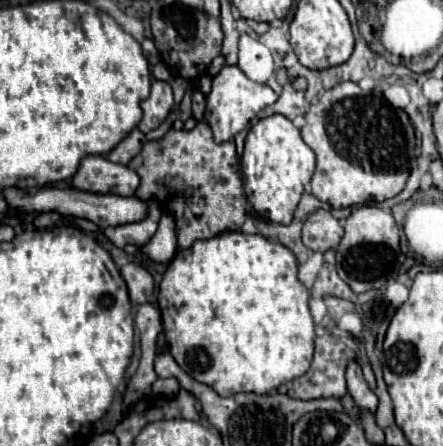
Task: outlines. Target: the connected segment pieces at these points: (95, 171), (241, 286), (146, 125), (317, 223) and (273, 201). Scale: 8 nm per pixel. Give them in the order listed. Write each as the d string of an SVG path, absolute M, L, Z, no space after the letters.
M89 155L81 159L71 185L79 191L131 197L139 187L139 175L127 165L107 161L107 157Z
M231 231L231 233L221 233L213 239L207 241L197 241L185 255L185 251L177 251L177 255L171 259L163 281L159 285L159 311L161 311L161 319L163 319L163 331L167 337L167 345L171 355L175 357L177 365L189 373L193 379L197 379L199 383L209 385L211 389L215 389L221 395L233 395L233 393L271 393L275 391L281 383L289 383L295 377L301 377L313 359L313 339L315 339L315 325L309 313L309 289L297 279L297 259L295 255L279 245L279 243L271 243L269 239L261 237L261 235L245 235L239 231Z
M153 81L151 95L141 103L141 109L143 109L143 119L139 121L139 129L143 133L149 133L151 129L159 127L161 121L173 109L173 91L169 83Z
M317 209L315 213L311 213L303 225L303 243L311 251L325 253L329 249L337 249L341 237L343 237L343 227L325 209Z
M271 115L257 121L247 137L241 157L243 191L255 213L267 221L289 225L305 185L315 171L315 153L305 145L299 129L283 115Z

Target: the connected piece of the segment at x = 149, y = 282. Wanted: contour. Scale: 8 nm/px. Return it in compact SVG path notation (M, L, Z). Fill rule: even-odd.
M127 263L121 267L121 277L127 283L133 305L141 305L141 303L149 301L149 297L153 293L153 277L149 275L147 269L143 269L141 265L135 265L135 263Z

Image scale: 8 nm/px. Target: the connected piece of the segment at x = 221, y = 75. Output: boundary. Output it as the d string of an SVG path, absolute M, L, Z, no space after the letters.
M225 65L215 77L213 77L213 89L207 95L207 109L205 109L205 121L213 129L213 137L217 143L231 141L241 129L249 125L249 121L267 105L273 105L277 101L277 93L269 85L261 85L251 81L245 73L241 73L239 67Z

